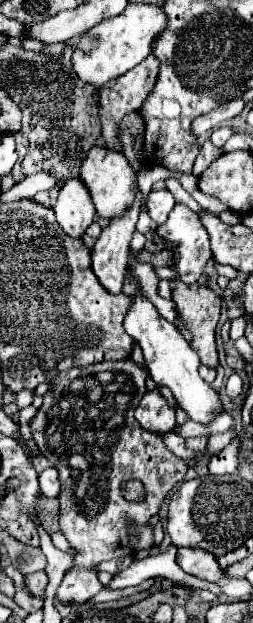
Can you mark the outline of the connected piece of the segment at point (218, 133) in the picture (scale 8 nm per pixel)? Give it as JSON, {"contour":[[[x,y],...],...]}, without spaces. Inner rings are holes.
{"contour":[[[219,127],[219,129],[215,129],[215,131],[211,133],[211,143],[213,143],[215,147],[223,147],[225,141],[227,141],[233,133],[235,133],[233,127]]]}

